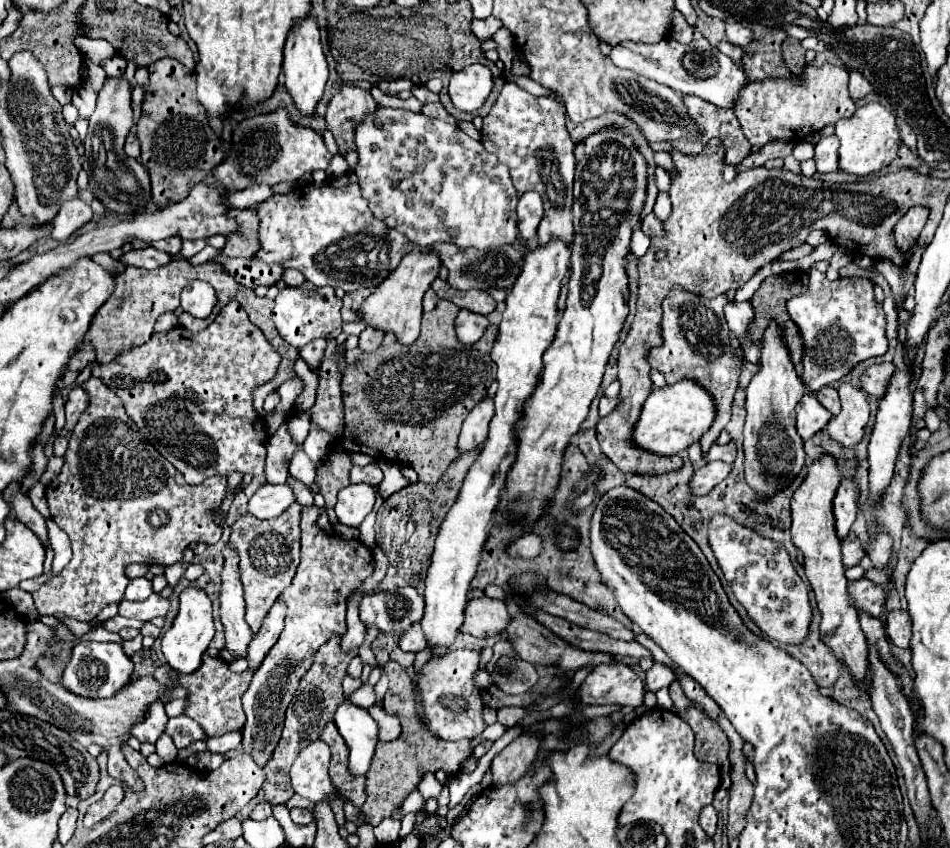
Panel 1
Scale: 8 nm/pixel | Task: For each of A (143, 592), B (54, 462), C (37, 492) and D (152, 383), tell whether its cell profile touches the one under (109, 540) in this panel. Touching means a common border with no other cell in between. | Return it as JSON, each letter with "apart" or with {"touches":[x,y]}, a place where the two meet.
{"A":{"touches":[125,589]},"B":{"touches":[58,473]},"C":{"touches":[47,503]},"D":{"touches":[148,440]}}

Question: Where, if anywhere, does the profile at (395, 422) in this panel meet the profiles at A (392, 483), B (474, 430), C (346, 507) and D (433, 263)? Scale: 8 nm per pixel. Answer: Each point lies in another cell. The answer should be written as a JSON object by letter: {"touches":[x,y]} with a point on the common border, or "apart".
{"A":{"touches":[388,460]},"B":{"touches":[463,422]},"C":{"touches":[338,493]},"D":{"touches":[413,342]}}

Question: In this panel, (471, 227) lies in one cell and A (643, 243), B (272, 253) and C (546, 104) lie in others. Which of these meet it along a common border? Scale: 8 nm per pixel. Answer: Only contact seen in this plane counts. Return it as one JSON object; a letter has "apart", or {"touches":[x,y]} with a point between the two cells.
{"A":"apart","B":{"touches":[378,218]},"C":{"touches":[501,163]}}

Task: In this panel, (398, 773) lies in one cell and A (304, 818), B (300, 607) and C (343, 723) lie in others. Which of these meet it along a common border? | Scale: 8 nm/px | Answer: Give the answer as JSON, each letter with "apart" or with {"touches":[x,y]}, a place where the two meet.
{"A":"apart","B":"apart","C":{"touches":[372,758]}}

